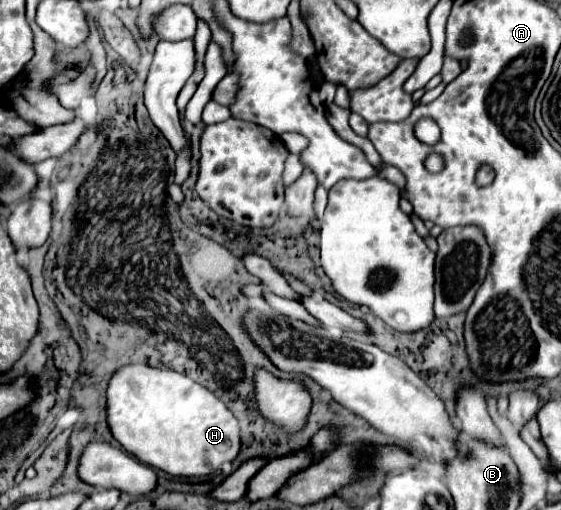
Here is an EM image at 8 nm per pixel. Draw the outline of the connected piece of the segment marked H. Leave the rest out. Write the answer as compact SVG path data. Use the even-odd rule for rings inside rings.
M129 364L119 368L107 388L107 420L113 438L141 462L177 478L209 476L223 462L233 462L241 452L239 422L233 412L213 396L205 386L167 368L151 368L145 364Z

